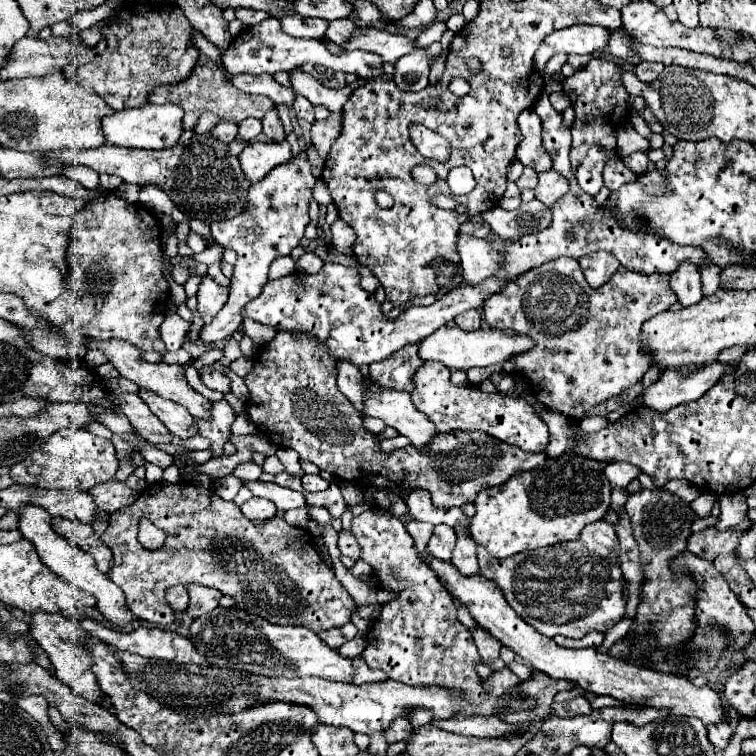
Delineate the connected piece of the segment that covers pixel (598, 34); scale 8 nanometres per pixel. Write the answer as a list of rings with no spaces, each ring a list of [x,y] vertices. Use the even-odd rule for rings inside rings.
[[[571,26],[563,30],[555,30],[545,38],[545,44],[555,52],[565,54],[591,54],[603,50],[609,40],[609,30],[601,26]]]

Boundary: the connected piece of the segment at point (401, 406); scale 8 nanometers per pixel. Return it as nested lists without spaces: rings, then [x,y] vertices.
[[[365,390],[365,416],[379,418],[387,426],[393,426],[399,434],[407,436],[415,448],[431,444],[431,440],[439,434],[433,422],[413,406],[411,396],[395,390],[387,390],[387,394],[375,394],[375,398],[367,398]]]

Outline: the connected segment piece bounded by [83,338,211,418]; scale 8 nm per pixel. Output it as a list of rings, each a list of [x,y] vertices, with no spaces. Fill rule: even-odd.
[[[83,338],[83,346],[87,350],[101,350],[107,358],[109,358],[109,364],[113,364],[119,374],[131,382],[135,382],[137,386],[141,388],[149,388],[153,392],[157,392],[159,396],[167,398],[167,400],[173,400],[181,406],[185,406],[189,410],[191,416],[197,416],[197,418],[207,418],[209,414],[209,408],[211,408],[211,402],[207,398],[203,398],[199,392],[195,392],[189,384],[187,384],[187,378],[183,374],[183,366],[171,366],[171,364],[151,364],[151,362],[145,362],[141,358],[141,350],[137,346],[133,346],[131,342],[127,340],[121,340],[121,338],[109,338],[109,340],[97,340],[97,338]]]

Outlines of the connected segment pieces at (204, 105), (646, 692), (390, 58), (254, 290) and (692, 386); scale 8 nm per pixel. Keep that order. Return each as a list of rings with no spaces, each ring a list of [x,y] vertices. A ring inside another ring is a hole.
[[[199,54],[199,60],[195,64],[195,68],[191,70],[191,74],[177,84],[163,84],[157,86],[149,92],[149,102],[151,104],[163,104],[163,102],[171,102],[177,104],[185,110],[183,116],[183,130],[195,130],[195,124],[199,120],[201,114],[205,112],[213,112],[217,116],[221,116],[227,122],[239,124],[245,118],[263,118],[275,104],[267,98],[267,96],[253,96],[253,94],[245,94],[241,90],[237,90],[235,86],[231,86],[231,82],[227,80],[225,72],[215,66],[205,54]]]
[[[425,550],[421,558],[435,572],[435,576],[439,578],[443,588],[469,610],[469,614],[475,618],[475,622],[483,630],[493,634],[503,646],[517,652],[525,662],[533,664],[535,670],[547,674],[551,678],[573,680],[573,682],[577,682],[577,686],[581,686],[587,692],[609,694],[617,700],[651,706],[657,710],[665,708],[675,716],[695,716],[703,724],[715,724],[715,722],[721,722],[727,718],[723,714],[719,694],[713,692],[709,686],[693,686],[685,676],[671,676],[671,674],[639,668],[635,664],[621,662],[613,656],[599,654],[595,648],[579,648],[579,650],[561,648],[553,642],[553,638],[547,638],[547,636],[539,634],[533,626],[527,626],[527,622],[523,622],[515,614],[515,610],[511,610],[511,606],[507,606],[507,602],[495,582],[483,578],[481,574],[463,576],[453,566],[453,562],[443,562],[443,560],[435,558],[429,550]]]
[[[377,28],[355,30],[355,38],[353,38],[353,42],[347,44],[347,48],[351,48],[351,50],[359,48],[365,52],[379,54],[385,62],[391,62],[391,64],[395,64],[405,54],[421,50],[415,44],[415,40],[401,36],[401,34],[389,34],[389,32],[377,30]]]
[[[299,152],[299,156],[291,158],[285,164],[275,166],[271,174],[267,174],[261,182],[253,184],[249,188],[247,206],[239,216],[233,220],[221,220],[211,224],[211,234],[221,246],[229,246],[237,252],[237,264],[235,274],[231,280],[231,292],[227,304],[219,310],[219,314],[213,318],[211,324],[201,328],[201,340],[215,342],[225,340],[241,326],[239,310],[255,298],[261,288],[267,284],[267,270],[273,260],[279,256],[291,254],[291,250],[301,242],[305,226],[309,224],[309,202],[313,198],[313,188],[317,184],[317,178],[313,176],[313,166],[305,152]]]
[[[713,362],[707,370],[699,370],[699,374],[691,374],[691,378],[679,378],[675,372],[663,372],[657,382],[645,388],[639,396],[639,406],[665,412],[683,402],[691,402],[701,398],[727,370],[733,370],[737,362]]]

